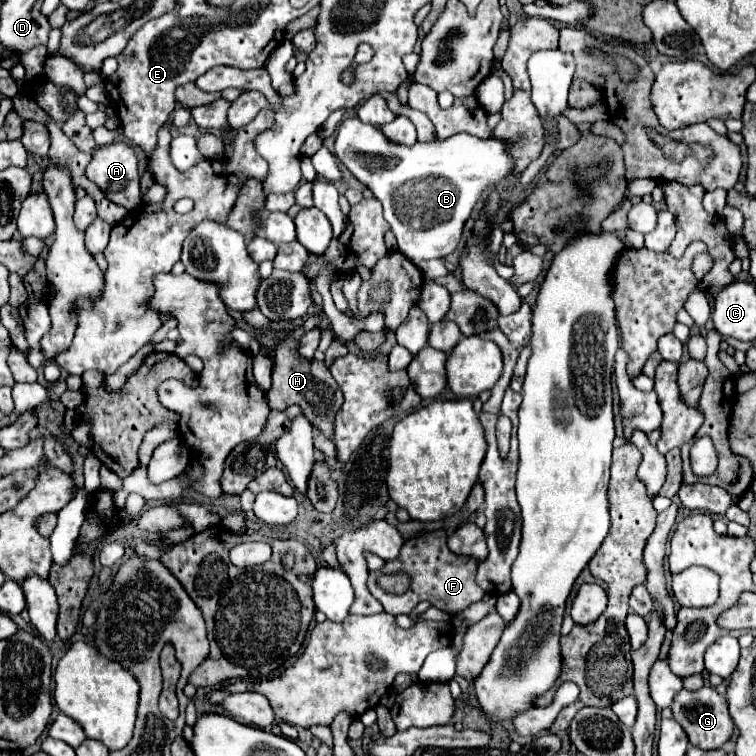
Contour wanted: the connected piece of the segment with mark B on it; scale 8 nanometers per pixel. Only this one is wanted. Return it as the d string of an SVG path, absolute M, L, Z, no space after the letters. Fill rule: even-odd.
M357 116L339 124L335 154L383 204L385 220L397 238L399 252L413 264L449 256L459 246L463 226L477 200L515 170L513 156L509 156L503 140L495 136L483 140L459 132L445 140L435 138L417 142L413 148L397 148L379 128L363 124Z

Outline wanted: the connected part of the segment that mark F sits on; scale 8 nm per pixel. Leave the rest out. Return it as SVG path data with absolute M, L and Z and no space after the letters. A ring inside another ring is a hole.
M437 530L437 532L427 532L423 534L421 538L415 538L415 540L407 540L401 548L401 554L387 562L383 566L383 574L397 574L397 572L403 572L409 576L409 588L407 592L403 594L389 594L385 592L379 584L377 584L377 578L379 578L379 572L369 572L369 590L371 594L383 604L385 612L393 614L393 616L399 616L399 614L411 614L413 608L427 600L431 602L431 605L439 610L446 612L450 615L462 612L473 602L479 602L485 592L477 586L475 582L475 572L477 572L477 566L479 562L471 556L457 556L453 554L449 548L447 548L447 536L443 530Z

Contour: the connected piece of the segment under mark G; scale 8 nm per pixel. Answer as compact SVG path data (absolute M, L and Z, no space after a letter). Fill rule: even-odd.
M703 686L697 692L681 690L673 700L673 718L683 726L689 742L701 750L715 750L721 748L733 734L733 720L729 716L727 698L721 696L715 688Z

